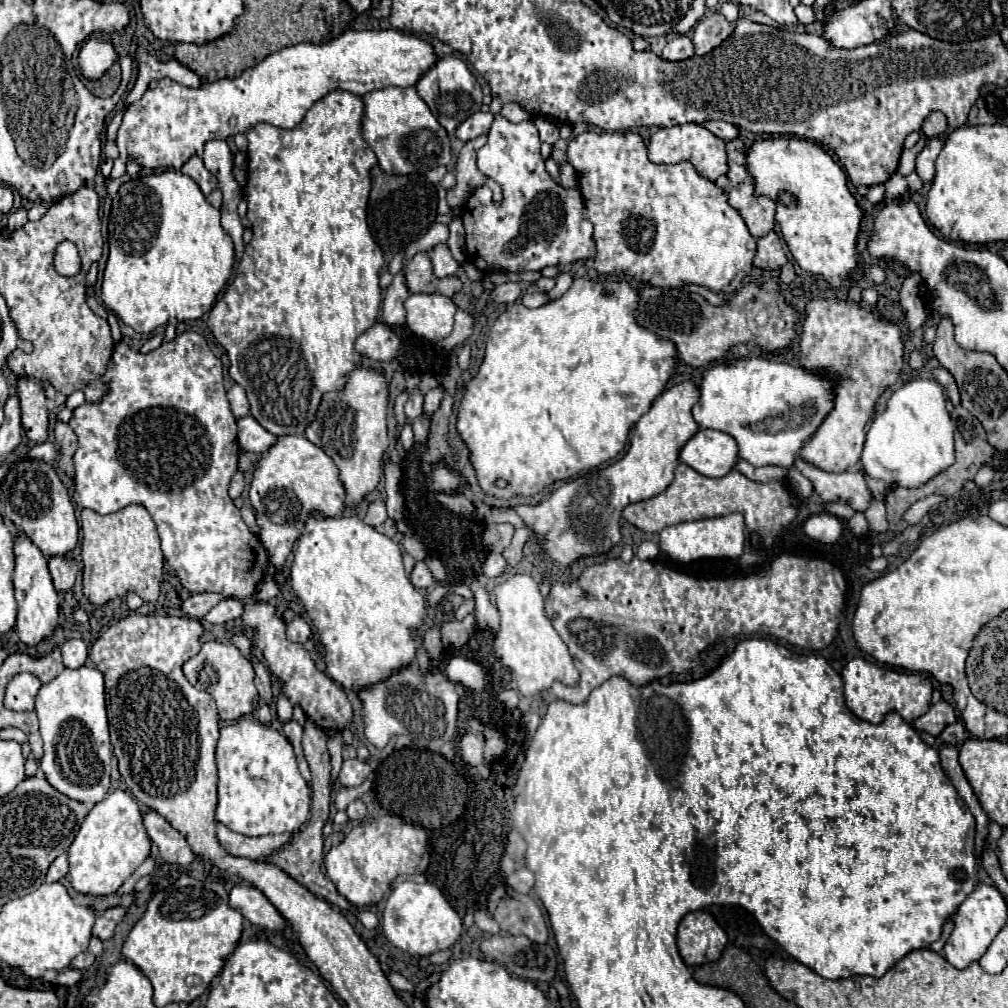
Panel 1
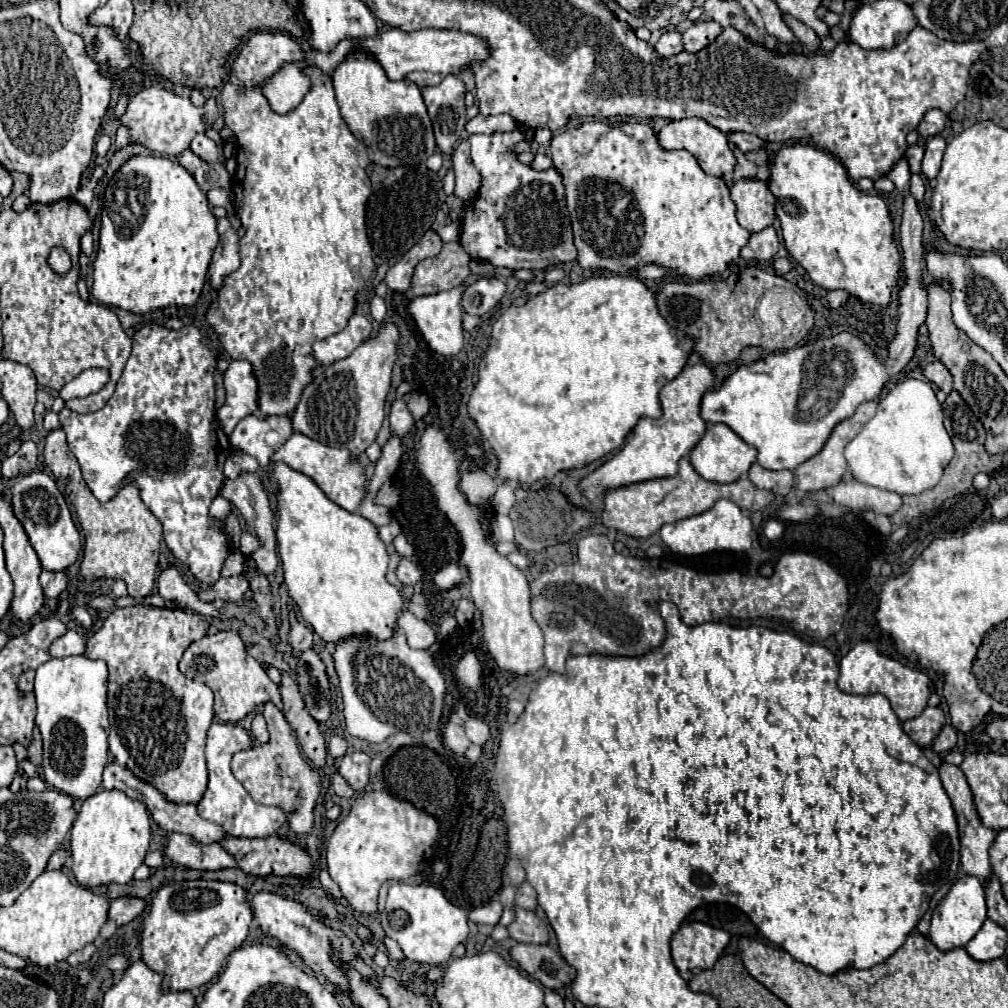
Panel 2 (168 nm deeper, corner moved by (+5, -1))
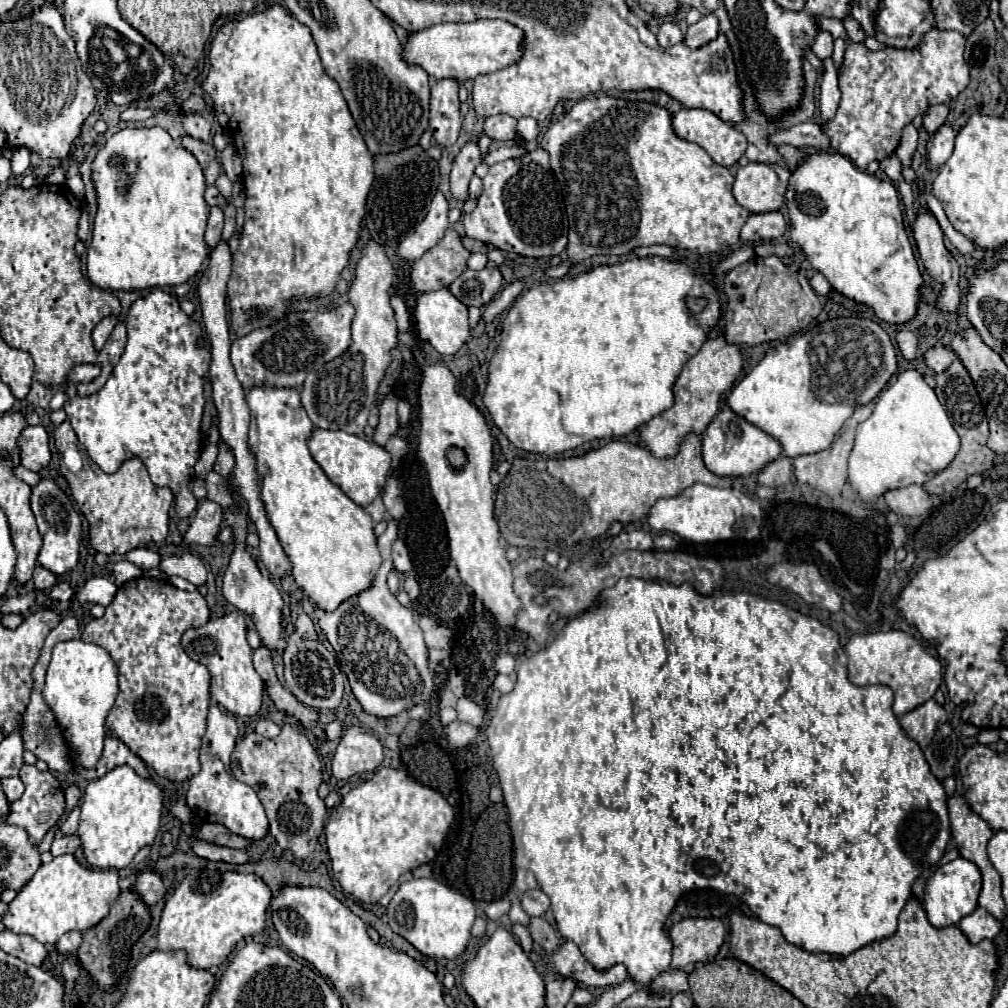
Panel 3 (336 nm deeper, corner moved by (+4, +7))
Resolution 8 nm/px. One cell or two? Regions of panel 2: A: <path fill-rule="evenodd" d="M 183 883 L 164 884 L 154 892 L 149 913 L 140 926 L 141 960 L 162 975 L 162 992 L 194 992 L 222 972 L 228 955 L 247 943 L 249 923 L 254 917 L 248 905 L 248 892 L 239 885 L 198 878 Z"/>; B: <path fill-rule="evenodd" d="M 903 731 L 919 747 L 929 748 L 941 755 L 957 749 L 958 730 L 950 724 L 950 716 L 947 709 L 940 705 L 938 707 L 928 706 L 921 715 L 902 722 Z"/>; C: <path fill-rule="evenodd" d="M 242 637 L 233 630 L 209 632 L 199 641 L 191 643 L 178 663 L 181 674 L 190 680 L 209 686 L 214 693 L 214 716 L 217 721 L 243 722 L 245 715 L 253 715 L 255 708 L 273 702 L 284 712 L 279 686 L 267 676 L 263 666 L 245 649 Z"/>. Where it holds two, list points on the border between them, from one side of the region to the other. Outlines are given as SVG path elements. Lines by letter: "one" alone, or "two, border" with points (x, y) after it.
A: one
B: two, border (949, 724), (947, 723), (936, 734), (931, 746)
C: one

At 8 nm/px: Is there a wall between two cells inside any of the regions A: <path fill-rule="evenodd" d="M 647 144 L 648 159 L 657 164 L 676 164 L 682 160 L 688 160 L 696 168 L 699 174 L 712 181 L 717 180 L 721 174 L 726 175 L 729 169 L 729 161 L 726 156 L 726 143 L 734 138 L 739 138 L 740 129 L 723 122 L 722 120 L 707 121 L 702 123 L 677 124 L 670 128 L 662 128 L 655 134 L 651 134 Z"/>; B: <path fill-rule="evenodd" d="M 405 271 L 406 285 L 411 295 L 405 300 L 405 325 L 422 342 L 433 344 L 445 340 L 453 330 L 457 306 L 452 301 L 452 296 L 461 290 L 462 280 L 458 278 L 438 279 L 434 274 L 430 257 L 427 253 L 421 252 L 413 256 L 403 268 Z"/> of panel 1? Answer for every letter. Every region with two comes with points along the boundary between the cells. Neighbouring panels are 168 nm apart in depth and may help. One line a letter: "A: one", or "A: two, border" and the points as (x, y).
A: two, border (700, 124), (713, 132), (725, 141)
B: two, border (411, 294), (436, 292), (444, 293), (451, 297)

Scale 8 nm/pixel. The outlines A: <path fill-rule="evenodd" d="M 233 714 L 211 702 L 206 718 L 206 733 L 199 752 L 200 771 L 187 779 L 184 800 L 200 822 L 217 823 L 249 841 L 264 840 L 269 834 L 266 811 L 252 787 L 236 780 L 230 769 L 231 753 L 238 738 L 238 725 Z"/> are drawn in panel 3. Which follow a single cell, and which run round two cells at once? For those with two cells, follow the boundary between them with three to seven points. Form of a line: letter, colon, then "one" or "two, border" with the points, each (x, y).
A: one

